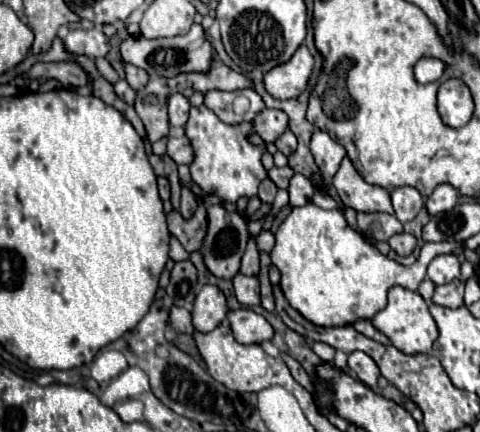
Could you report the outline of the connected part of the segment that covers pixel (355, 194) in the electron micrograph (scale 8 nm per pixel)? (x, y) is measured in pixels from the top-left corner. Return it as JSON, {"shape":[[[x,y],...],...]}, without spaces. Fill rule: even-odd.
{"shape":[[[344,158],[340,164],[340,170],[336,172],[332,180],[340,200],[344,206],[354,208],[356,212],[386,212],[394,214],[390,194],[380,188],[364,182],[364,178],[358,174],[350,158]]]}

